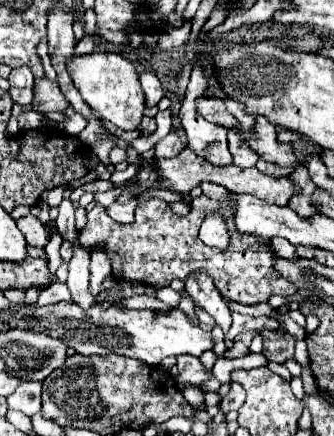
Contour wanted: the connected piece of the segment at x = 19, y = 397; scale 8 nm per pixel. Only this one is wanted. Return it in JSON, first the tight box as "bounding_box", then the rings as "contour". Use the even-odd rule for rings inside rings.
{"bounding_box":[7,382,41,416],"contour":[[[23,382],[15,394],[7,398],[11,410],[19,410],[27,416],[41,412],[41,382]]]}

